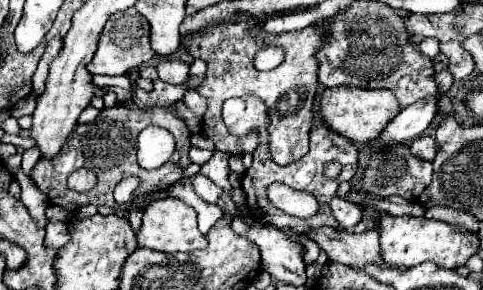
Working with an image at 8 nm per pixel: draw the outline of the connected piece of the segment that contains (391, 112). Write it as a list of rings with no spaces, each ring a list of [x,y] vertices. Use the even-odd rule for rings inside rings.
[[[333,87],[333,89],[323,89],[321,99],[319,99],[319,117],[323,123],[327,123],[329,129],[335,133],[347,137],[353,141],[357,147],[363,145],[365,141],[373,139],[387,123],[389,117],[395,117],[399,113],[397,99],[393,93],[385,89],[359,89],[359,87]]]

